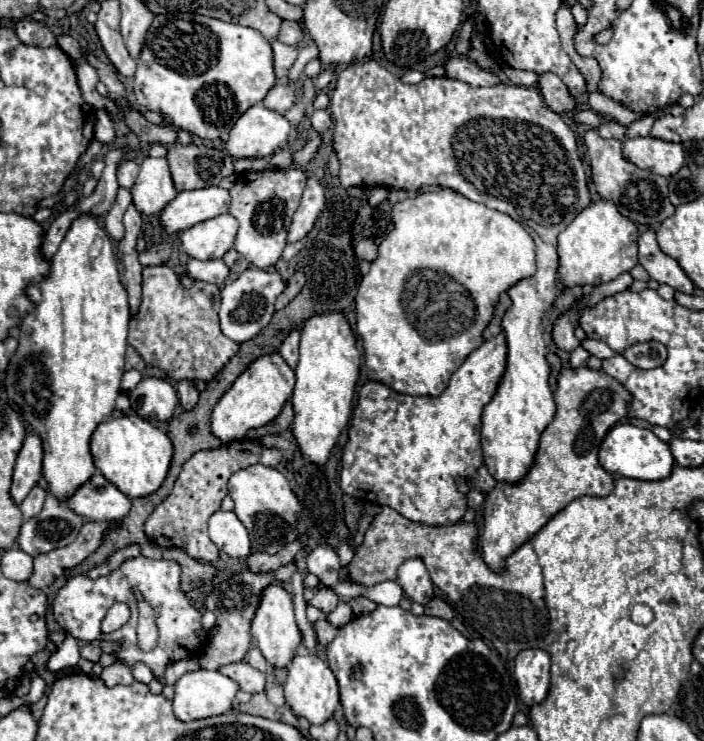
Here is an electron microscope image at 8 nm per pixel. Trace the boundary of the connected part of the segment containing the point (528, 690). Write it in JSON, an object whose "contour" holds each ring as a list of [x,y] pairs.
{"contour":[[[524,649],[514,659],[514,677],[520,699],[530,707],[542,703],[550,687],[550,655],[542,649]]]}

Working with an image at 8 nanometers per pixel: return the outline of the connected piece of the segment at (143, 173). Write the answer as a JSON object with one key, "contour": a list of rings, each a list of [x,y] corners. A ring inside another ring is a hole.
{"contour":[[[146,157],[140,165],[136,183],[130,189],[132,205],[144,215],[158,215],[162,207],[178,193],[170,179],[166,159]]]}

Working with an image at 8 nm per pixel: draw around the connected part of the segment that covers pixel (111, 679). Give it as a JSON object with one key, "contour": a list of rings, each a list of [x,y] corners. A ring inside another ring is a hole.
{"contour":[[[110,665],[110,667],[104,667],[100,679],[104,681],[106,687],[114,687],[114,685],[132,685],[134,683],[134,677],[132,677],[132,671],[124,665]]]}

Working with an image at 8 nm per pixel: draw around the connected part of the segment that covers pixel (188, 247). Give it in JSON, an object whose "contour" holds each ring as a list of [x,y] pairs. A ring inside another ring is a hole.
{"contour":[[[224,213],[182,231],[182,249],[192,259],[222,259],[224,253],[234,245],[236,231],[238,221],[230,213]]]}

